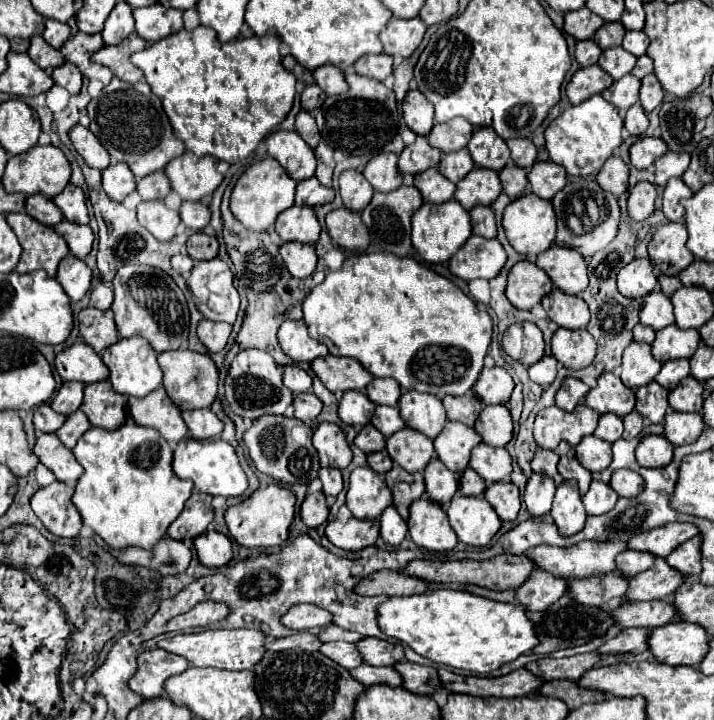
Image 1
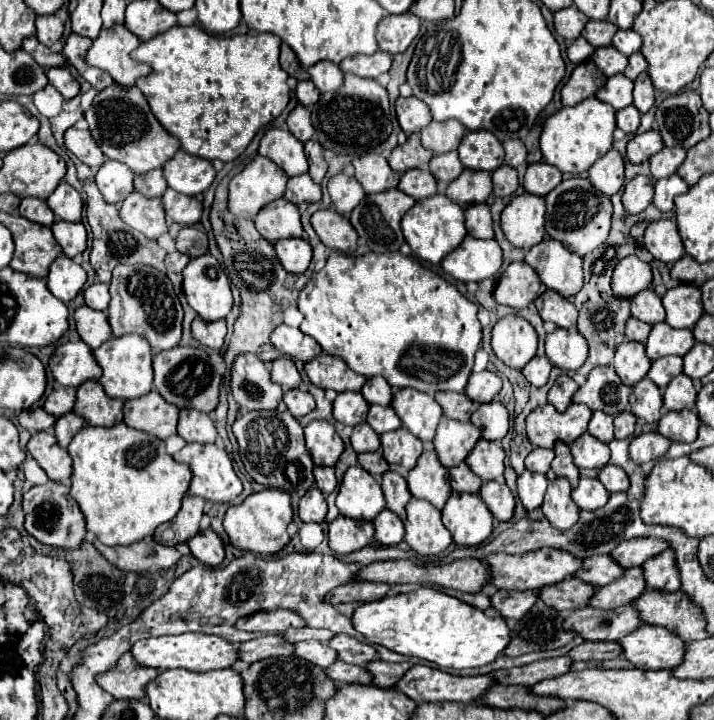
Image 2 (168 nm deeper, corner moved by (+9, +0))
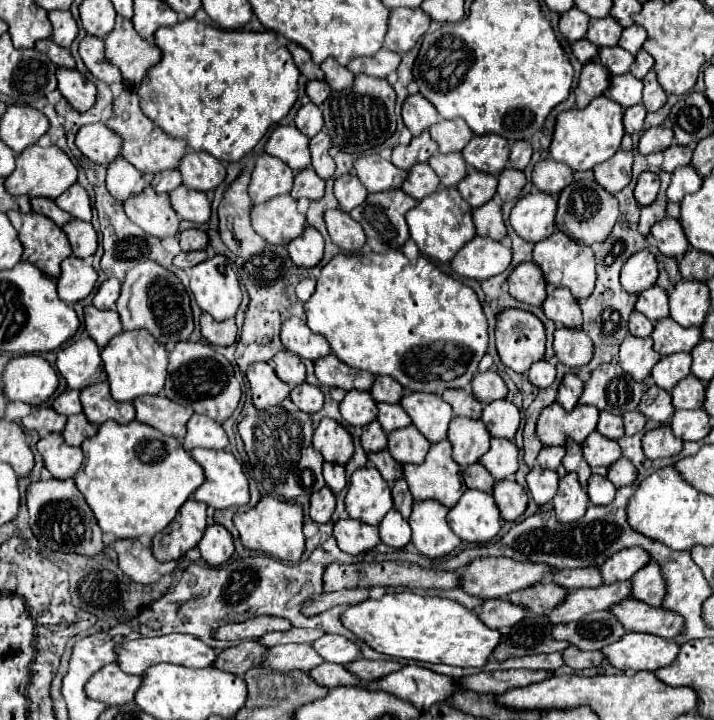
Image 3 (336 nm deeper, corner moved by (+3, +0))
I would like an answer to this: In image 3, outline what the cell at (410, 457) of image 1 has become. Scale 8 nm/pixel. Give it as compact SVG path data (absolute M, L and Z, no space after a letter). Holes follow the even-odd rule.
M406 426L388 434L388 452L402 464L424 462L428 450L430 442L414 426Z

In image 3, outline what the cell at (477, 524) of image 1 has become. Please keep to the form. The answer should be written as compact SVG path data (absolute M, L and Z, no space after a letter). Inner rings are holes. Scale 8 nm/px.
M466 490L448 512L448 524L462 542L484 544L500 532L500 512L492 494Z

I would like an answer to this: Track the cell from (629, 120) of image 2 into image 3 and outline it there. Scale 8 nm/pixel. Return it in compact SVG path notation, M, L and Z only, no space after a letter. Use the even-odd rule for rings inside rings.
M636 104L636 106L630 106L626 112L624 112L624 128L628 134L634 134L634 132L642 132L644 128L644 116L646 116L646 110L642 104Z

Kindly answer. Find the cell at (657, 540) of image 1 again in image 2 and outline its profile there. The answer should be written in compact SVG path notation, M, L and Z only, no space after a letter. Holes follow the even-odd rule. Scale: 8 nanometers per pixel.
M632 538L632 540L620 542L612 550L610 556L622 568L630 568L630 566L642 566L648 558L654 558L656 554L660 554L666 548L668 546L666 546L664 540L656 540L656 538Z

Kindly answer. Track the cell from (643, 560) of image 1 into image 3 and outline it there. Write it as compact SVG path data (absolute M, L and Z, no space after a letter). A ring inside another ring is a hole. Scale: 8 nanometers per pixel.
M588 566L588 568L564 568L554 574L554 582L568 588L568 590L578 590L578 588L592 588L592 586L602 586L602 572L598 566Z

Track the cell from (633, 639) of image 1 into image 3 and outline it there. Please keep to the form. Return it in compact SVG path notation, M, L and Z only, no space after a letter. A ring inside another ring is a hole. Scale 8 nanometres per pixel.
M568 646L564 650L564 662L570 668L590 668L590 666L600 666L606 660L604 654L600 654L600 650L596 652L584 652L578 650L576 646Z

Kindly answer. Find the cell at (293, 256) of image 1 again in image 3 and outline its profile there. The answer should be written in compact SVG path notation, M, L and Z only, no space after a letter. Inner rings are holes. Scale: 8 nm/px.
M306 228L302 236L294 238L288 244L288 254L292 262L302 268L316 266L322 260L322 252L324 252L324 240L320 232L314 228Z

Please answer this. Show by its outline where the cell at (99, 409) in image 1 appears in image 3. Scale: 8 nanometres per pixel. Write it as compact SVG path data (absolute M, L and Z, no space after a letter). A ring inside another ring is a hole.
M92 384L80 392L82 408L86 418L92 424L102 424L106 420L116 420L120 424L128 424L134 420L132 402L118 402L112 398L108 384Z

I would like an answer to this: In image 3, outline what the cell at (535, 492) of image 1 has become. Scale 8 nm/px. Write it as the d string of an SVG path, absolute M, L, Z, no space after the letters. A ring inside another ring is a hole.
M536 464L526 476L526 484L534 502L542 506L554 498L556 488L558 488L558 474L552 470L544 470Z

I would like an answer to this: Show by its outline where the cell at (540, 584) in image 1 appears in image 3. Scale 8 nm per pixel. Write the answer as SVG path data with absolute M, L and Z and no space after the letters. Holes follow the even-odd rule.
M492 598L492 600L486 600L476 610L476 614L486 626L498 630L502 626L514 626L516 622L520 622L526 616L526 608L512 604L506 598Z

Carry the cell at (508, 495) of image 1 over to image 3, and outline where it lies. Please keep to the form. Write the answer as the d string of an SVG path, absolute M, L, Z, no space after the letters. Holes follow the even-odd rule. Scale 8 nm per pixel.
M500 480L500 482L496 482L492 496L494 496L496 506L500 510L500 516L506 522L514 522L526 510L528 496L526 496L524 488L516 480Z

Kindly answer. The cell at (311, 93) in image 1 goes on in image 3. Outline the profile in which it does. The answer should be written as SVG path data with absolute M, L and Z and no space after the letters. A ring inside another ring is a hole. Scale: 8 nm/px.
M310 80L306 86L306 94L314 104L322 104L330 94L330 86L324 80Z

